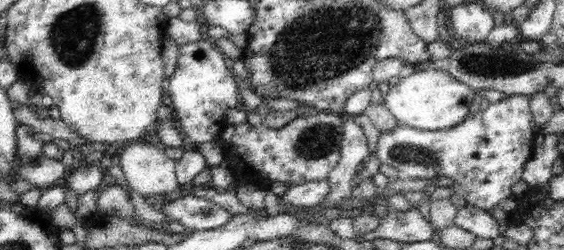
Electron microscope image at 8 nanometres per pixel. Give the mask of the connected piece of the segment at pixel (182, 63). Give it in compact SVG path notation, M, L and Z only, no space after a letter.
M199 39L178 47L178 63L175 74L171 78L168 92L171 92L172 103L175 104L175 114L187 134L183 148L193 148L193 142L209 142L217 140L221 130L228 124L223 120L223 112L239 106L237 102L237 82L231 76L225 56L219 52L207 39Z

